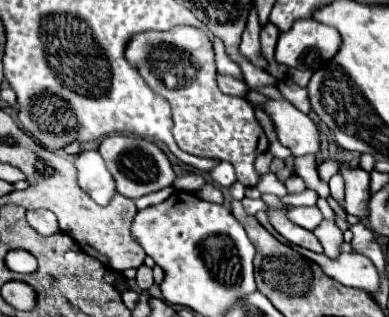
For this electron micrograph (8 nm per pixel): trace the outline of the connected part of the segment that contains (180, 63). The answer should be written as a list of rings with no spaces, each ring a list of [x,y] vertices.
[[[177,26],[169,32],[143,32],[127,44],[127,62],[139,70],[143,80],[163,96],[173,110],[173,138],[181,150],[227,160],[237,170],[243,186],[257,186],[261,174],[255,170],[255,158],[269,148],[263,128],[255,118],[255,110],[245,98],[225,96],[215,82],[215,58],[209,38],[195,26]]]

